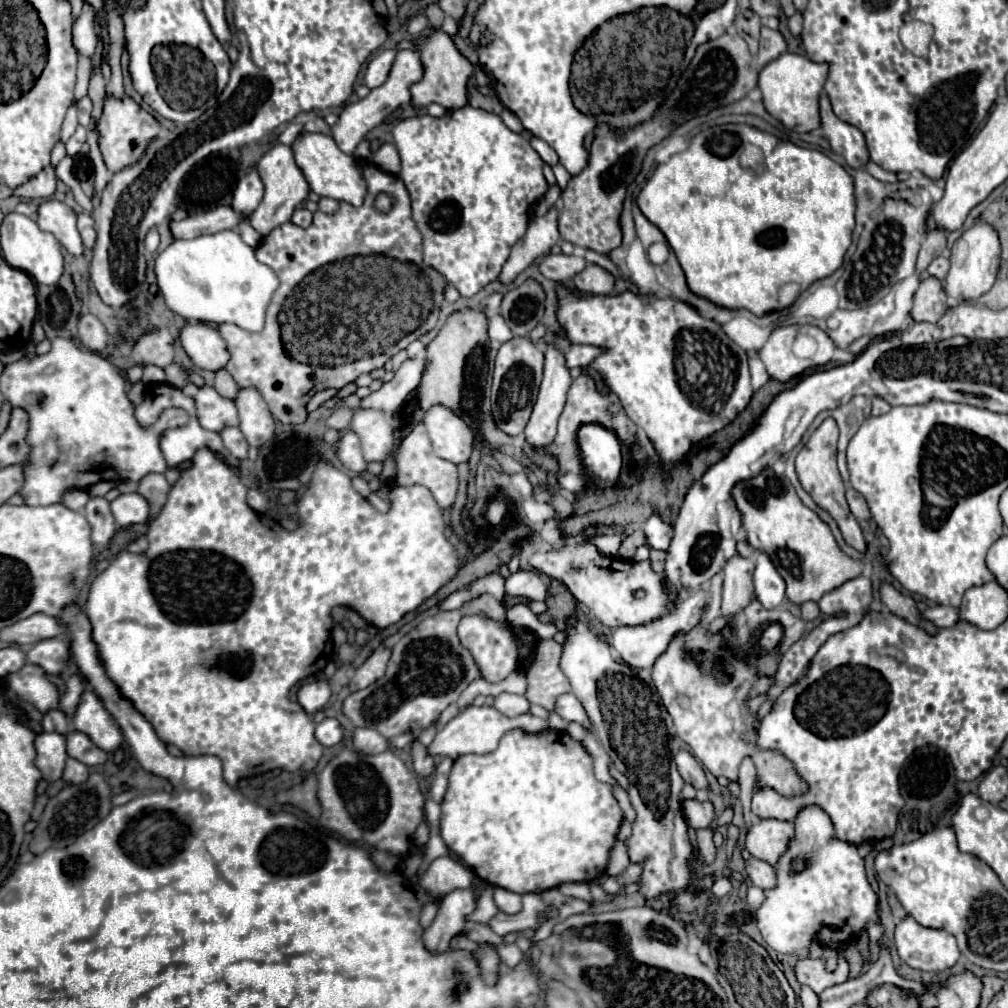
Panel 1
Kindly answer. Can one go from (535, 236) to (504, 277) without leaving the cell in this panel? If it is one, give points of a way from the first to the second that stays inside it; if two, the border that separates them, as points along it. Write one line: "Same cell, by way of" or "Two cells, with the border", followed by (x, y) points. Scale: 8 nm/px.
Same cell, by way of (519, 254)

